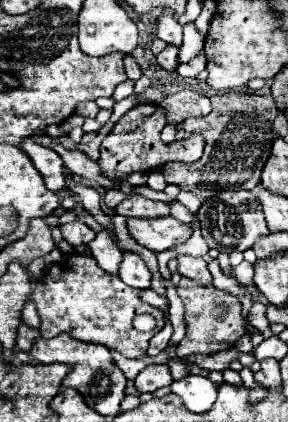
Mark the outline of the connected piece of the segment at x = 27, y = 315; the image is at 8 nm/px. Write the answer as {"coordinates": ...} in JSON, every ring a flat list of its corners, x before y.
{"coordinates":[[28,299,26,305,24,305,22,319,26,319,30,327,38,327,38,325,40,325,40,323,38,323,38,311,36,311,36,305,34,305,30,299]]}

